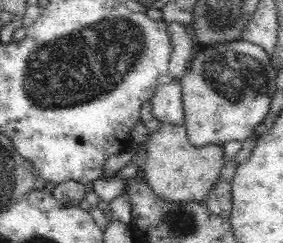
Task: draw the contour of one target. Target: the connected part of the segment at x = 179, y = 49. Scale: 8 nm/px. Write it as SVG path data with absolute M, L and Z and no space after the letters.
M182 23L168 24L168 32L173 42L173 51L168 66L168 76L180 80L189 67L196 51L196 42L190 31Z

